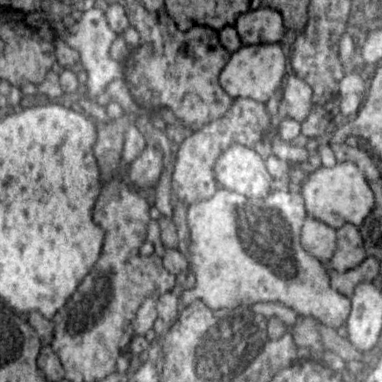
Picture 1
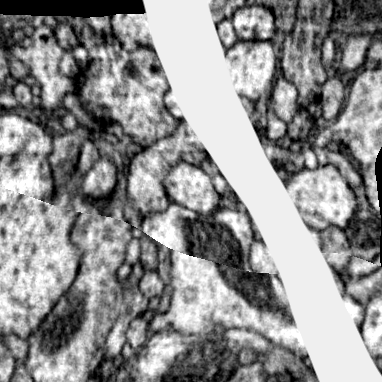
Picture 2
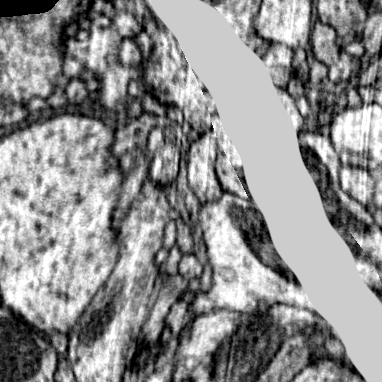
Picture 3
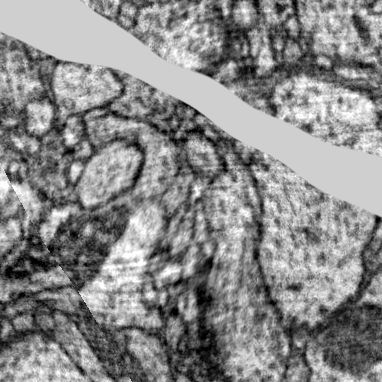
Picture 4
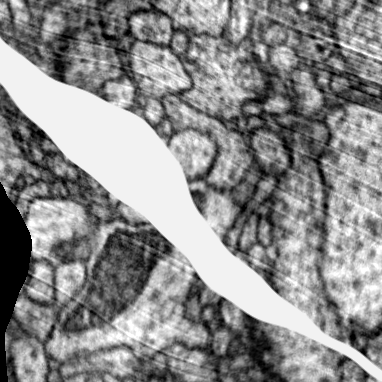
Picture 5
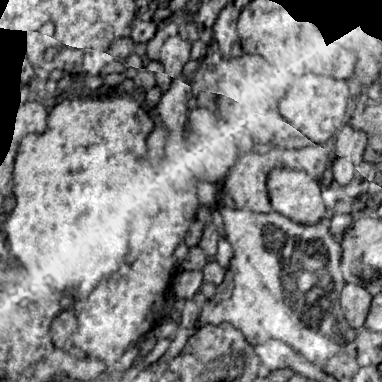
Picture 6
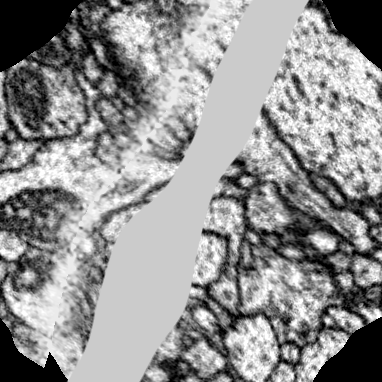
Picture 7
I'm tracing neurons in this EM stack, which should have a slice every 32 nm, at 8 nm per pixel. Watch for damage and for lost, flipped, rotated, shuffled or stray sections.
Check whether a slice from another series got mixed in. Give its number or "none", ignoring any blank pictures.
none

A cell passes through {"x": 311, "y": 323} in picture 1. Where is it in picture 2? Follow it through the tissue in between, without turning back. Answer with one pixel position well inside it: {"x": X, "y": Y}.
{"x": 273, "y": 365}

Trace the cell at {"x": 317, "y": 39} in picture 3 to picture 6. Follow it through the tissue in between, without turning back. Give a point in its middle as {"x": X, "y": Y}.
{"x": 350, "y": 144}

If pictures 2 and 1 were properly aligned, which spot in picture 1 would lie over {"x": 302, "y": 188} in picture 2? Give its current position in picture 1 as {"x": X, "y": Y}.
{"x": 319, "y": 187}

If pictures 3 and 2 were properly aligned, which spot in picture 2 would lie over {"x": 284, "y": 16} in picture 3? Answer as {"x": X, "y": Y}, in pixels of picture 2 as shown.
{"x": 247, "y": 70}

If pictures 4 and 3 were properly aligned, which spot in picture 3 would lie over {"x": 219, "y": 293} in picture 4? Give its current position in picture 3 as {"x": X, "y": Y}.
{"x": 137, "y": 297}

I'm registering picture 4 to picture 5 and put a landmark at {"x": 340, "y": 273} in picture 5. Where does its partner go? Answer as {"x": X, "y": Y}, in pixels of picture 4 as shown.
{"x": 279, "y": 270}

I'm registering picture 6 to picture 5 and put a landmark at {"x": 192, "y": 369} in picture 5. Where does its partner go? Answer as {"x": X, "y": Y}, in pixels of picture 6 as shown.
{"x": 207, "y": 343}

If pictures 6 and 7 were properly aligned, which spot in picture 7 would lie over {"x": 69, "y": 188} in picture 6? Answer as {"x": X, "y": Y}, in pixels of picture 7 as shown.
{"x": 322, "y": 86}

